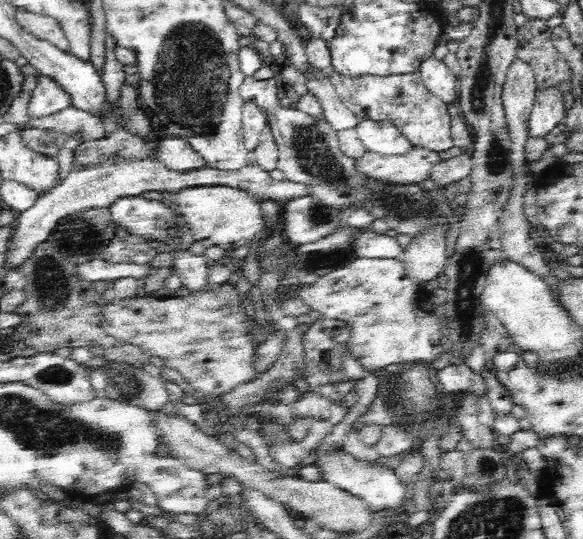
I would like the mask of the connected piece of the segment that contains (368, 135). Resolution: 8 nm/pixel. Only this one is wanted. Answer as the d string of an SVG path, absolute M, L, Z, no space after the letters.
M359 120L353 130L367 151L380 155L402 155L413 146L394 123L388 121Z

